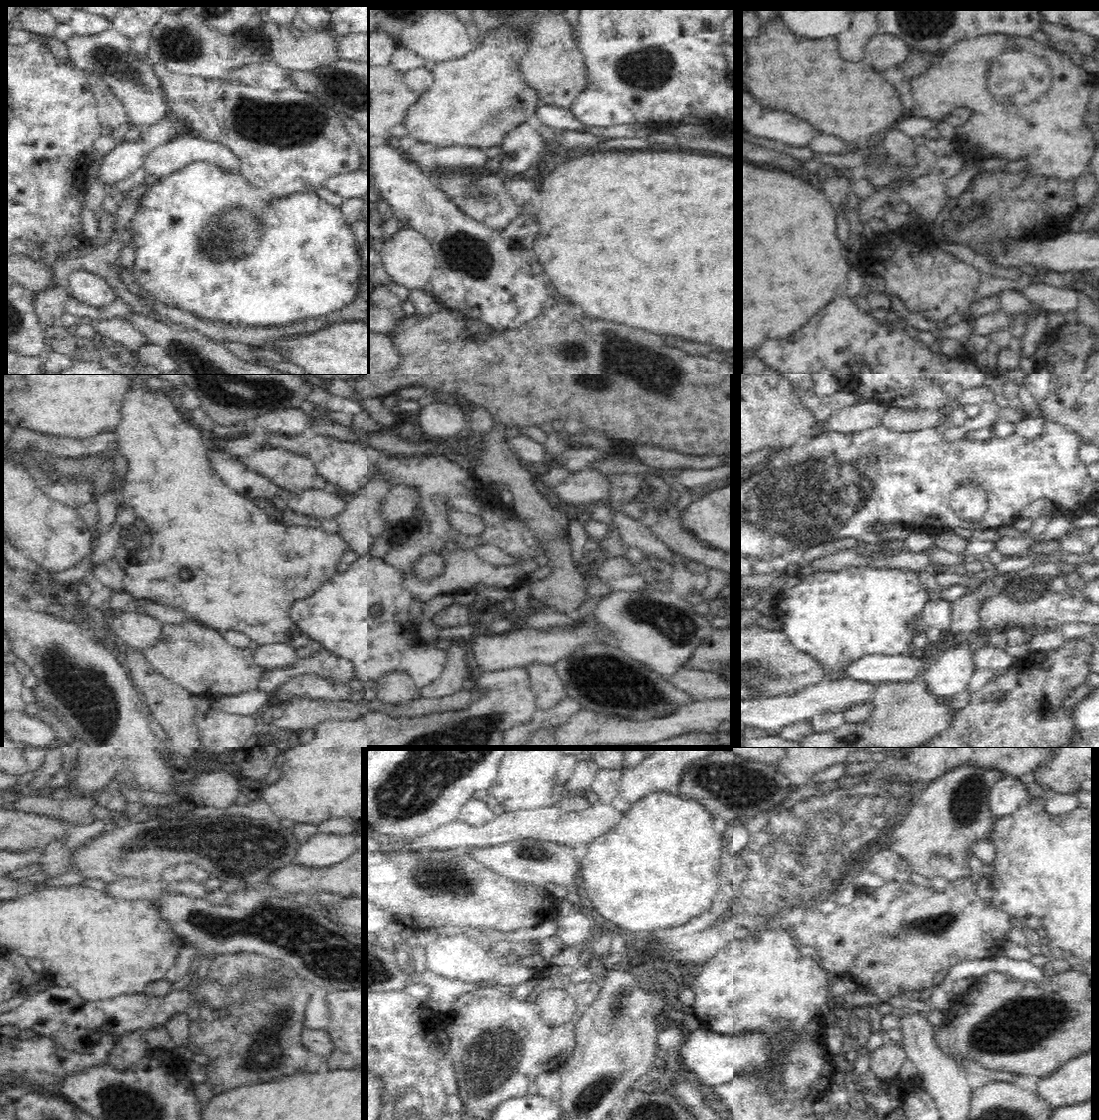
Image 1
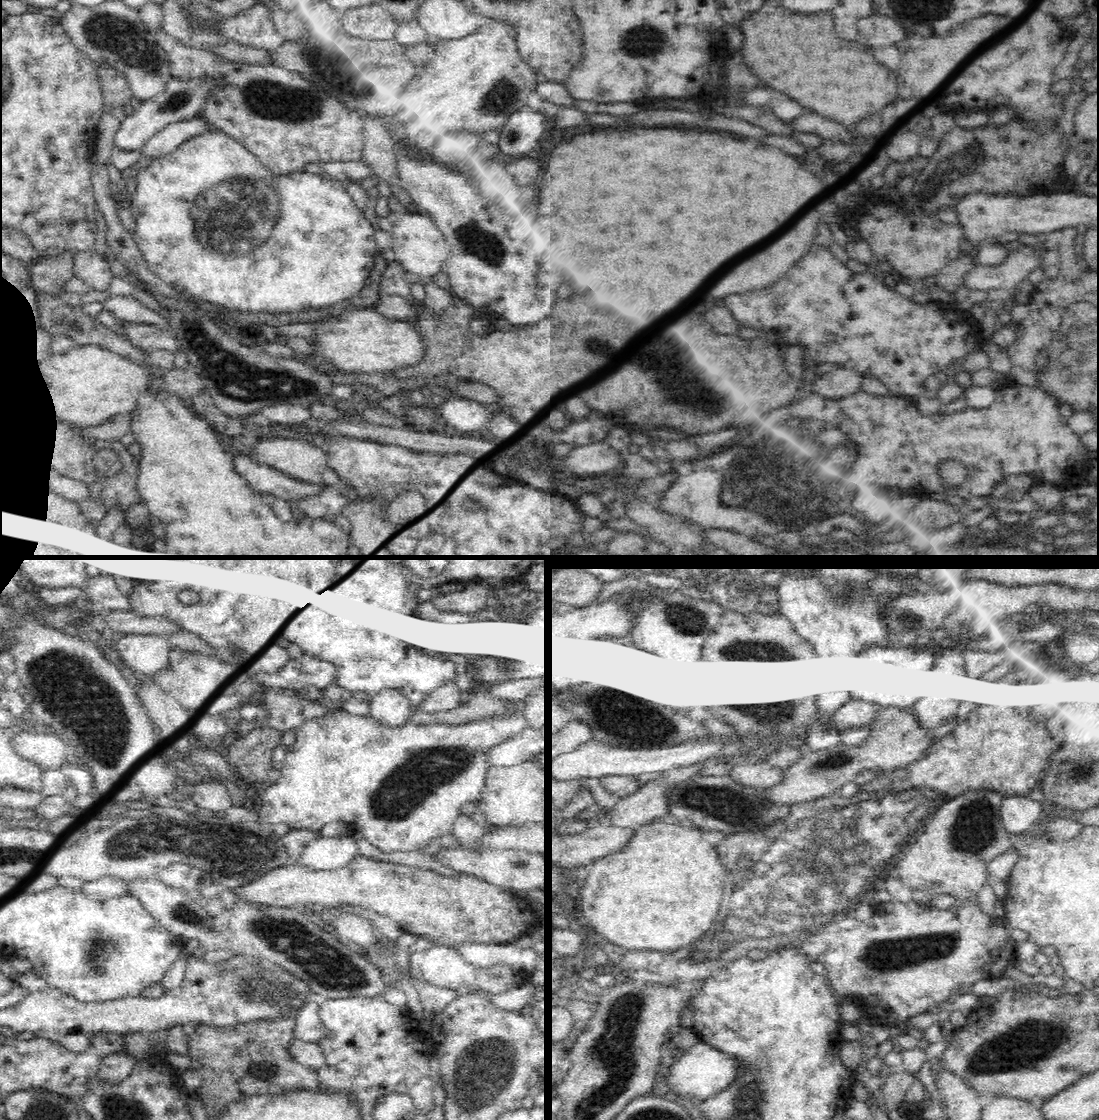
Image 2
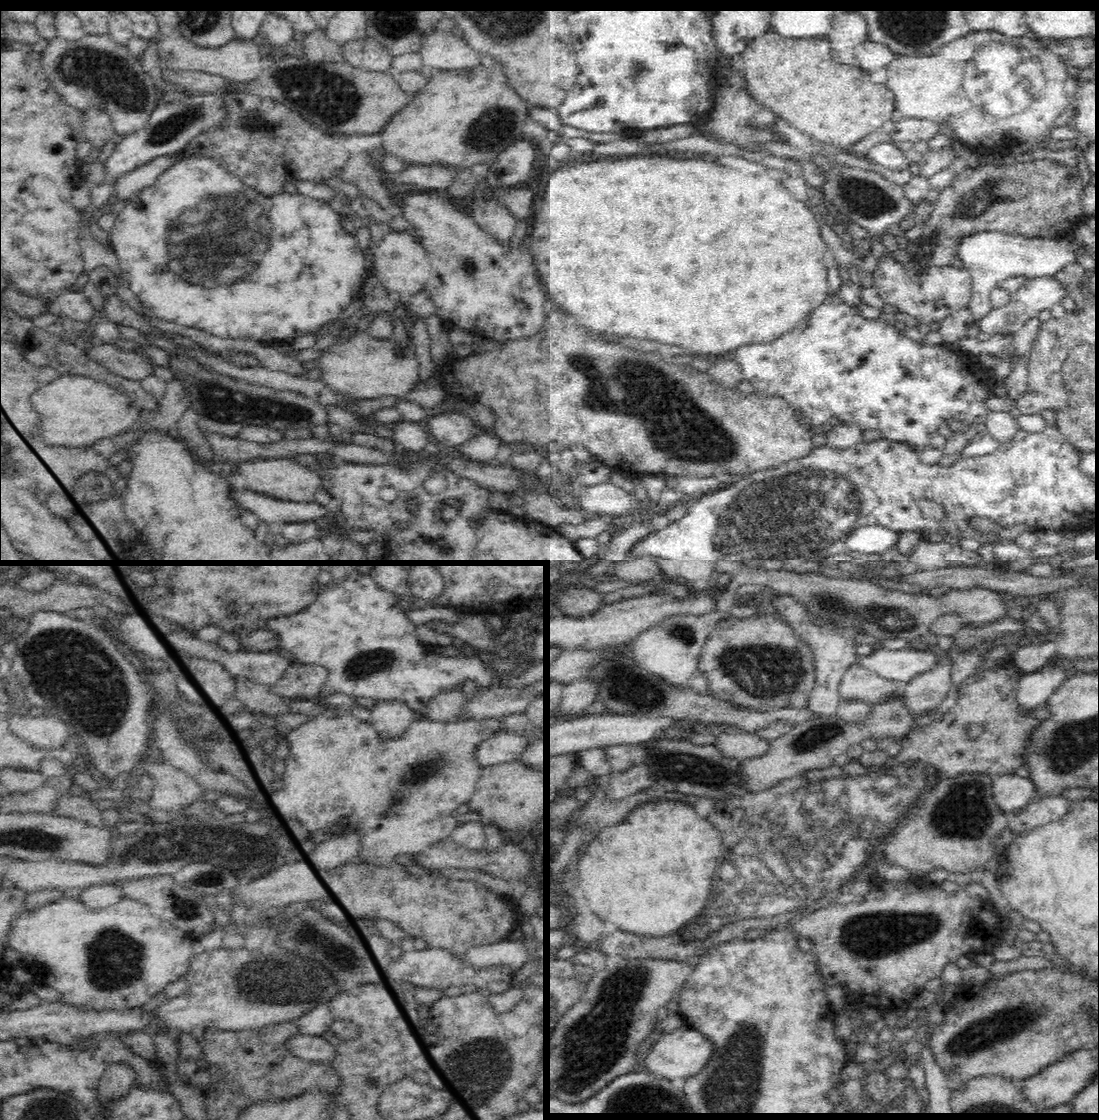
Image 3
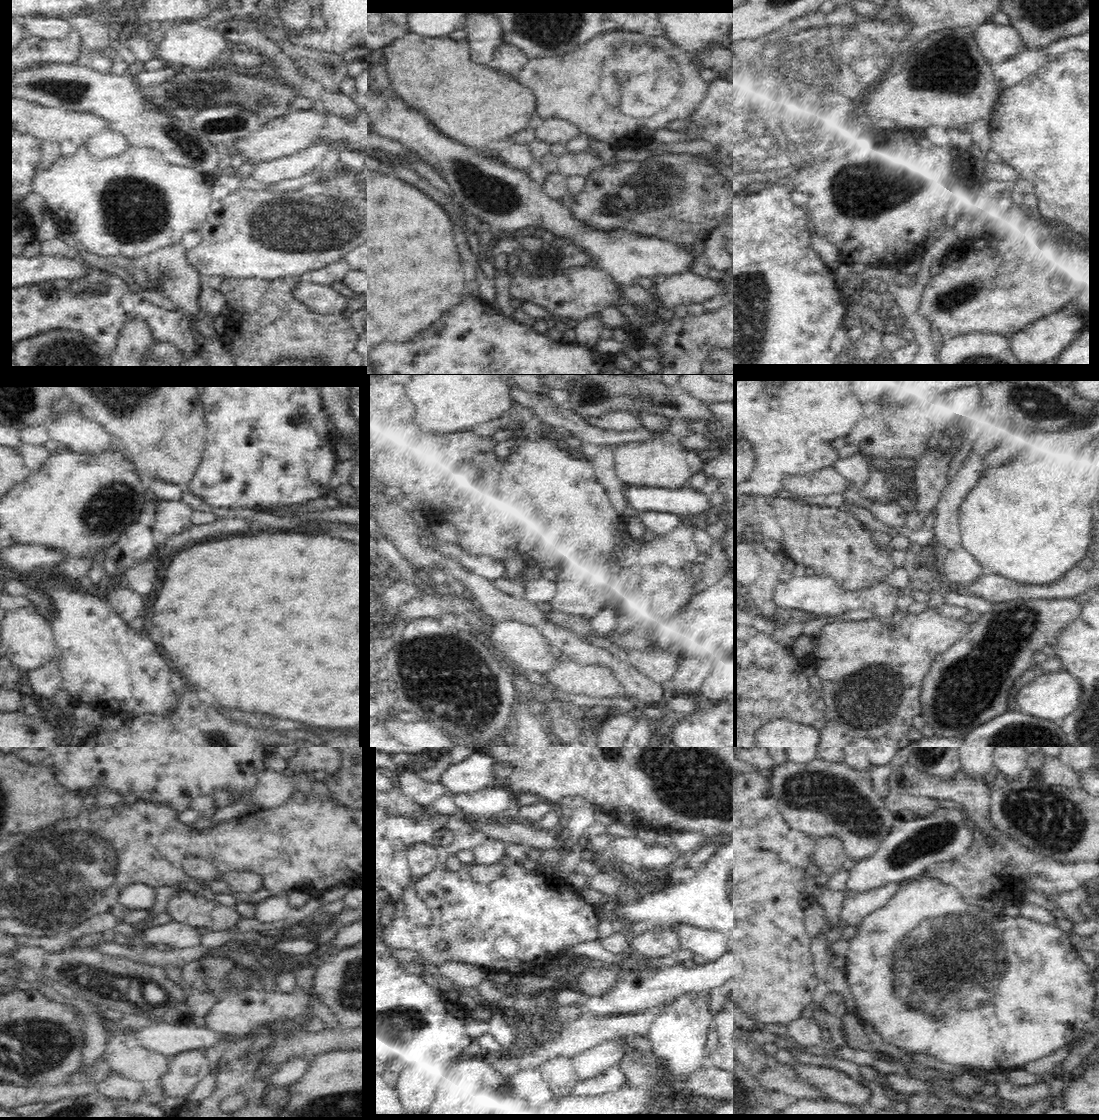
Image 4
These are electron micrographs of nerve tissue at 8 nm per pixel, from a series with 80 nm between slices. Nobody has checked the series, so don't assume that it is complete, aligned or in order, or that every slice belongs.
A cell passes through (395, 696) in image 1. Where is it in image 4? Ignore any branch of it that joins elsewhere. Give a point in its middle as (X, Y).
(417, 1086)

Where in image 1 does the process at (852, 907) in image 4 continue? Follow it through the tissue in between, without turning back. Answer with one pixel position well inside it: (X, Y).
(191, 147)

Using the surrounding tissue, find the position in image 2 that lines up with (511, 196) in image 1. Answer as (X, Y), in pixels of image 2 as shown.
(514, 174)

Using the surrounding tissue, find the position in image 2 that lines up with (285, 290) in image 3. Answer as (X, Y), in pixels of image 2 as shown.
(302, 268)

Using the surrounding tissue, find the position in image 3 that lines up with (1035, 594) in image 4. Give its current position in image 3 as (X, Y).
(655, 953)

